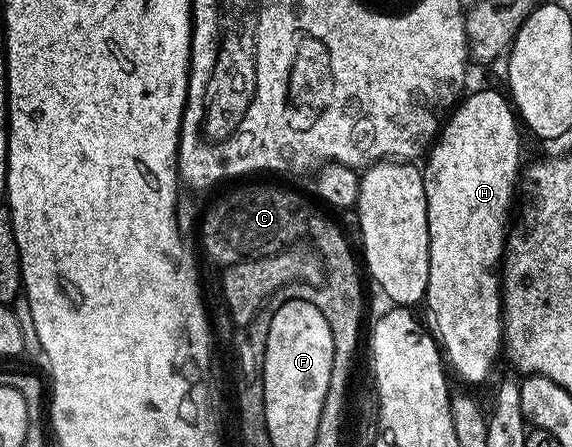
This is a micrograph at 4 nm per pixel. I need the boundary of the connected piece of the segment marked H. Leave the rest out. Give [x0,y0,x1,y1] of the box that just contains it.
[422,88,523,384]

